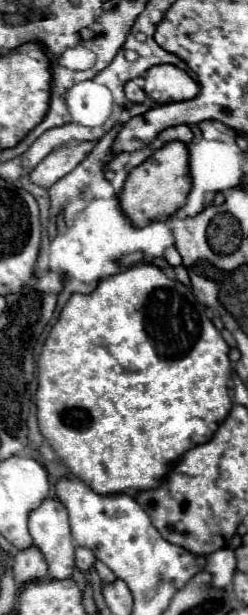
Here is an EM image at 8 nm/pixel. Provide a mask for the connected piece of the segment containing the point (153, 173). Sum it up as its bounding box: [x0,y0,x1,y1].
[118,142,192,226]

